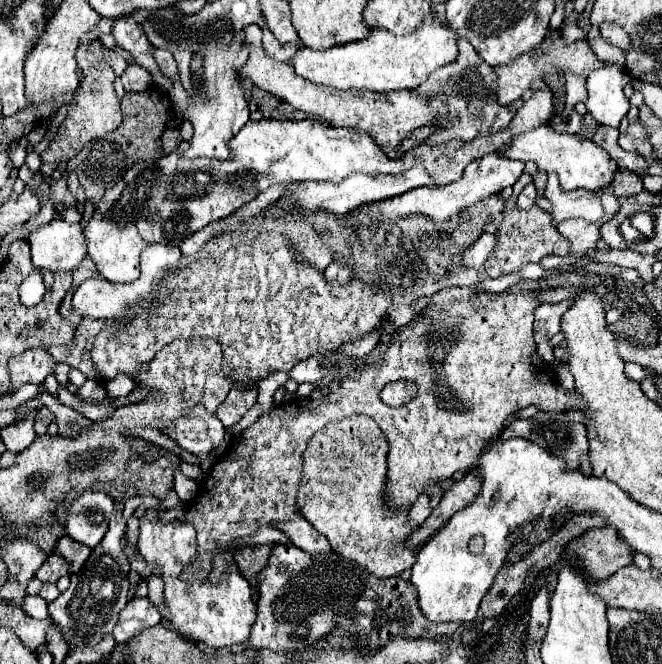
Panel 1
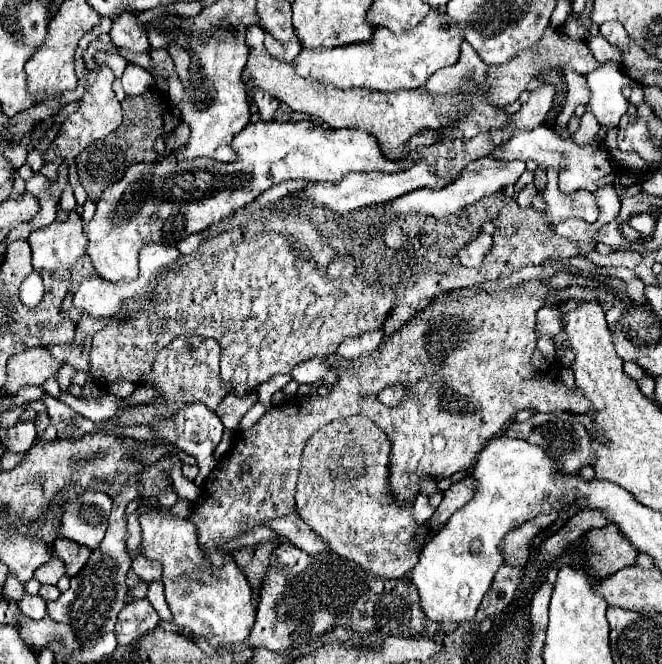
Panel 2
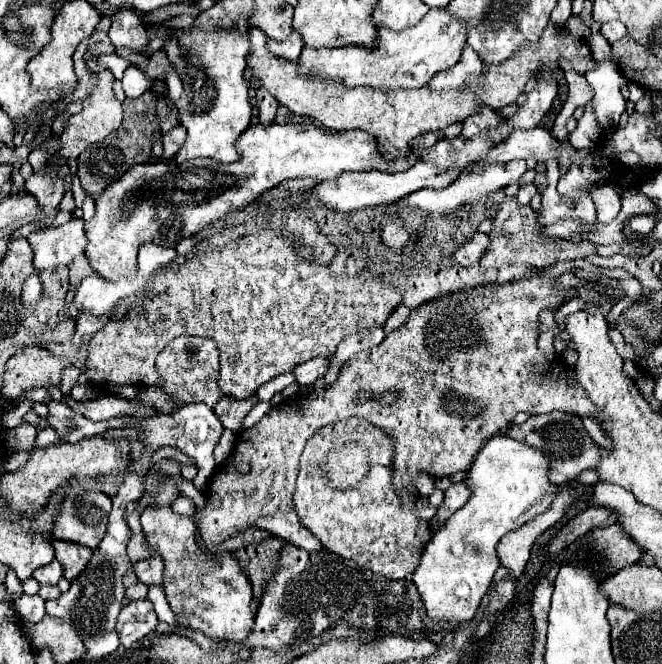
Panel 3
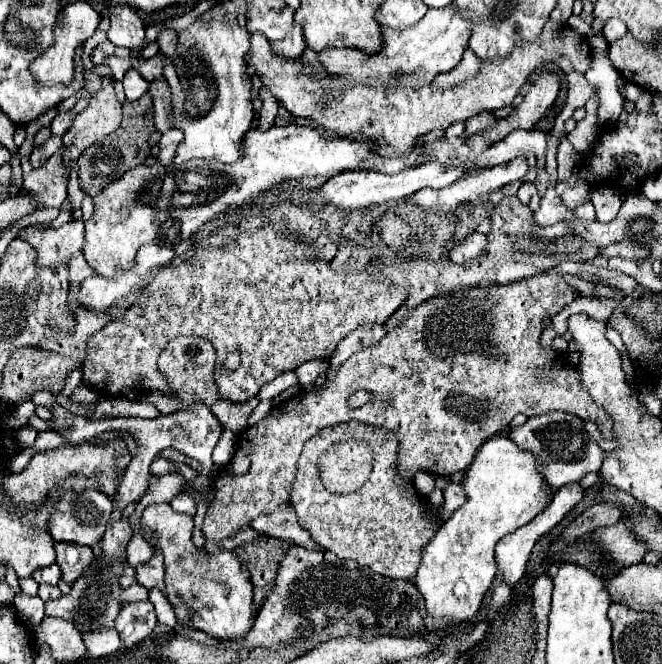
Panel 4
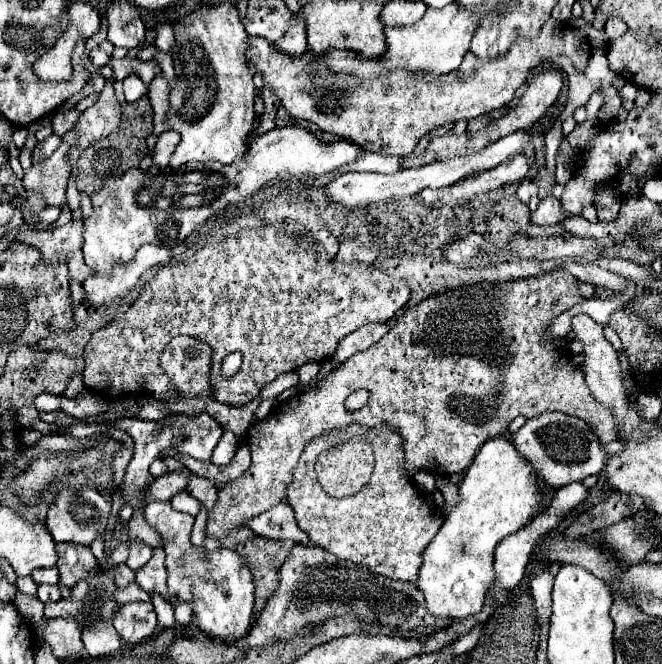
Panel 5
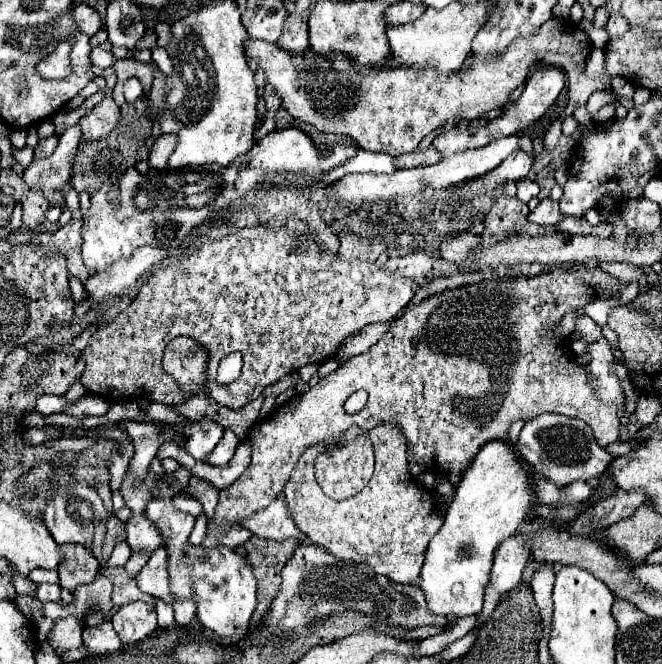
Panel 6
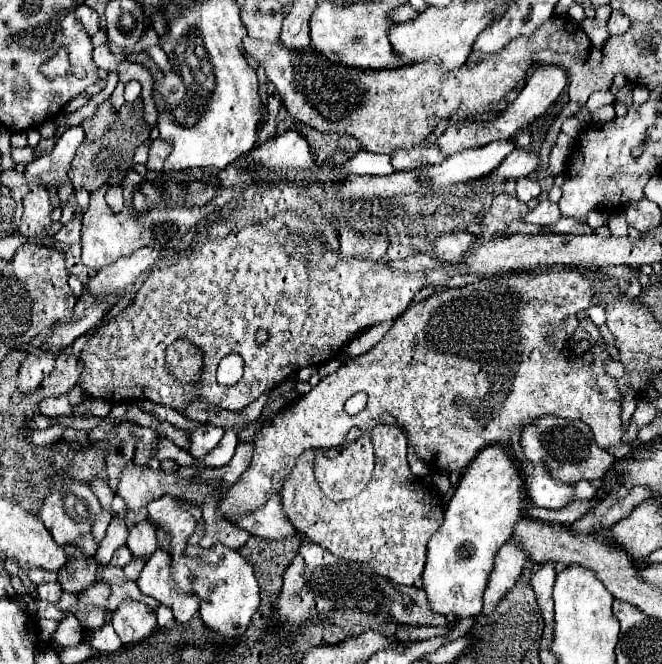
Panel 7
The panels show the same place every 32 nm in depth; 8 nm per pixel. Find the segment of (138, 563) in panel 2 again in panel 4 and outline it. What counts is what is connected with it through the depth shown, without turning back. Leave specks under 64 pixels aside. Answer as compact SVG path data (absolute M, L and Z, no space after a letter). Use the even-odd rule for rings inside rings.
M154 552L154 558L150 558L148 562L136 566L136 578L142 586L150 588L160 588L162 592L166 592L164 586L164 560L160 552Z

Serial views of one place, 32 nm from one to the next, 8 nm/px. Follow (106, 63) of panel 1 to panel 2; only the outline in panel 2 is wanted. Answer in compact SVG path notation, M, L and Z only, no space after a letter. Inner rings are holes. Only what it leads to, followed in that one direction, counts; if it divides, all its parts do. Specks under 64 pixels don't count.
M84 54L82 58L82 64L86 66L86 72L88 72L88 88L84 92L84 96L78 100L78 110L72 112L60 126L58 130L58 136L54 138L54 142L50 144L50 148L44 152L44 160L46 162L70 162L74 160L90 142L94 140L100 140L104 136L108 136L110 132L114 132L120 124L122 124L122 108L120 108L120 102L116 100L114 96L114 90L112 90L112 82L114 82L114 74L112 70L106 66L106 64L98 64L98 68L88 68L88 54Z

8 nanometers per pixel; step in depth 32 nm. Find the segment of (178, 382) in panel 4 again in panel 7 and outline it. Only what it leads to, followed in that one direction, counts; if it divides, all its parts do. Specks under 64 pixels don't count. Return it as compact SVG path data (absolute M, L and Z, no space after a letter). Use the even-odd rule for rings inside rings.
M176 340L166 348L166 368L182 384L194 384L200 380L204 366L202 352L190 344L190 340Z

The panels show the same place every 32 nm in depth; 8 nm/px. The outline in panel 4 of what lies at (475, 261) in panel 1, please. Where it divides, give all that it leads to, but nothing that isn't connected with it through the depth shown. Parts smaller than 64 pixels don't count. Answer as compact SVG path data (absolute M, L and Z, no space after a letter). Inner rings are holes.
M474 232L468 238L464 238L456 248L450 250L450 260L456 264L462 264L462 266L468 266L484 252L486 244L488 244L486 236Z

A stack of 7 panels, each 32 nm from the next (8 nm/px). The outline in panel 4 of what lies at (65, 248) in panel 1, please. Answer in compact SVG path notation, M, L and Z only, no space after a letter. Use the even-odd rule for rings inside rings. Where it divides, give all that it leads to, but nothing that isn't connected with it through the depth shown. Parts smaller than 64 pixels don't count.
M72 220L60 228L44 228L34 230L30 234L32 248L36 250L36 264L40 268L54 268L60 264L68 264L70 258L82 252L84 240L84 222Z

